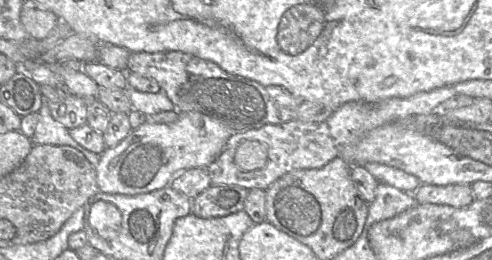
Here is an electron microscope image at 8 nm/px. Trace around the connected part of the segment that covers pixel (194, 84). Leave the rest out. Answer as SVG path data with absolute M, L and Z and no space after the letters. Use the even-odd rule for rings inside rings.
M183 52L131 53L126 72L156 80L178 112L194 111L205 114L226 126L232 133L294 120L298 107L303 102L282 87L263 86L227 73L211 61Z

